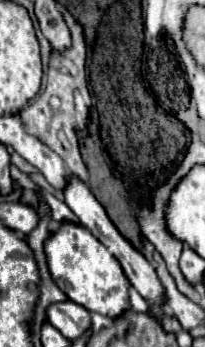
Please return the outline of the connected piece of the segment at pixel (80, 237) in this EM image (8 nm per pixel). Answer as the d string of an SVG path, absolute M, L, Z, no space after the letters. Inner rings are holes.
M70 221L58 225L50 239L46 239L46 259L54 283L68 295L70 301L110 319L122 315L130 307L130 281L126 279L116 257L110 255L110 251L106 251L106 247L102 247L102 243L98 243L90 231L86 231L86 227Z

